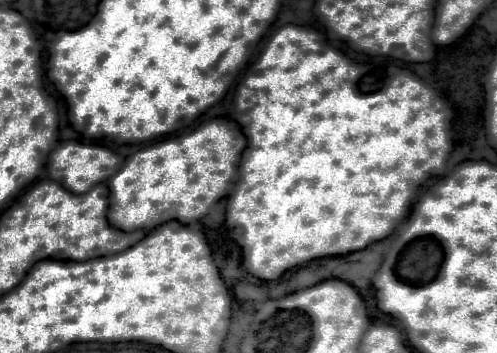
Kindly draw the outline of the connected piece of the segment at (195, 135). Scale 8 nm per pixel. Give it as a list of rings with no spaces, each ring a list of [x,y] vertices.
[[[215,118],[176,139],[154,143],[146,149],[136,151],[120,167],[120,171],[108,179],[108,189],[110,189],[108,221],[110,221],[110,225],[114,225],[114,229],[122,229],[122,231],[136,231],[136,229],[154,229],[154,227],[158,227],[166,221],[174,221],[174,219],[184,225],[198,221],[220,199],[220,195],[224,195],[224,191],[230,187],[230,183],[236,175],[240,153],[244,147],[246,147],[246,137],[238,131],[238,125],[234,121]]]

